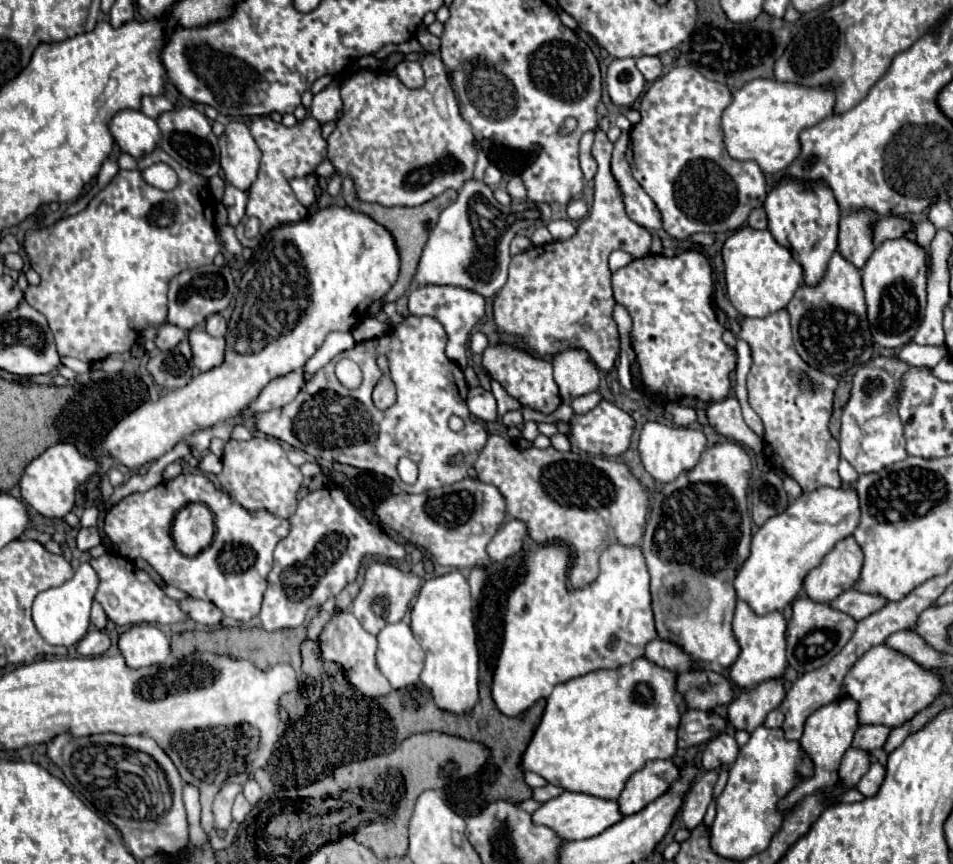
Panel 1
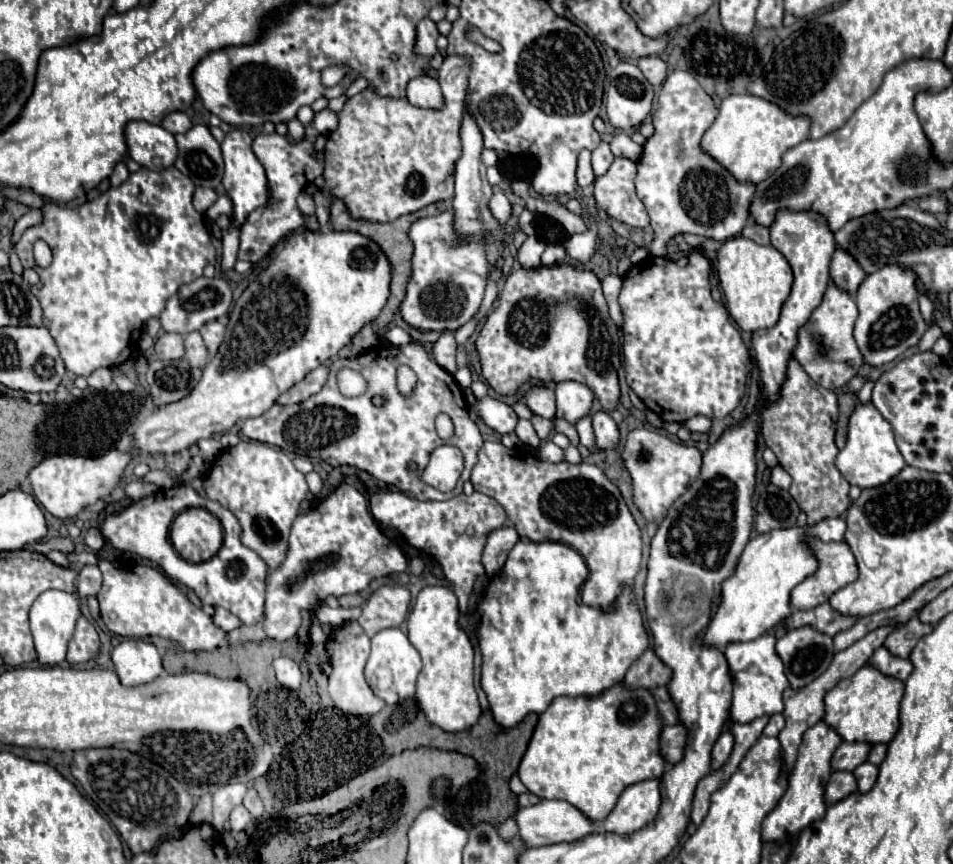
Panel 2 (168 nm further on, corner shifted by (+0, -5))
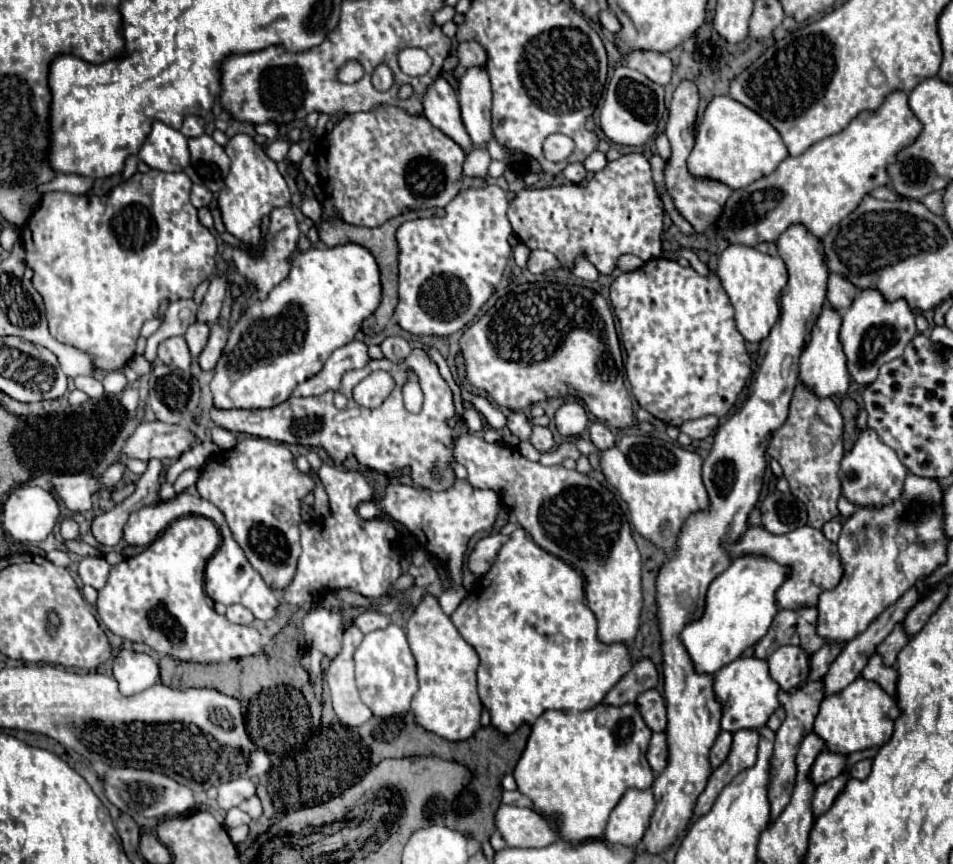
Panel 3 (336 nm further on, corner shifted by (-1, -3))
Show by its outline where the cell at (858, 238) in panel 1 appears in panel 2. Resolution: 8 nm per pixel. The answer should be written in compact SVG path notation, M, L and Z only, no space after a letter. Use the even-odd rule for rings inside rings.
M837 247L831 259L831 279L837 281L841 289L849 289L849 293L855 295L857 287L865 279L865 271L861 269L861 265L855 261L855 257L849 251Z

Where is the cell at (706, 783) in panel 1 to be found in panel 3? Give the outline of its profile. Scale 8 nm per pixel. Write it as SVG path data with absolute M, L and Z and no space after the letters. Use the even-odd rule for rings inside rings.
M742 729L742 731L736 731L734 733L734 741L732 741L732 749L730 749L730 755L726 757L726 761L712 771L710 779L708 779L708 785L706 789L702 791L702 795L698 797L696 801L696 807L694 807L694 815L700 817L700 815L706 815L718 793L744 769L750 769L754 763L756 763L756 747L758 747L758 733L756 731L750 731L750 729Z

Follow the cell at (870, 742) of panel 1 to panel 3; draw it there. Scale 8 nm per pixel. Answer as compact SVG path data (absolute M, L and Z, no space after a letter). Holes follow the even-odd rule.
M822 751L810 769L810 781L814 785L822 785L822 783L838 777L844 771L844 761L846 761L844 755Z

